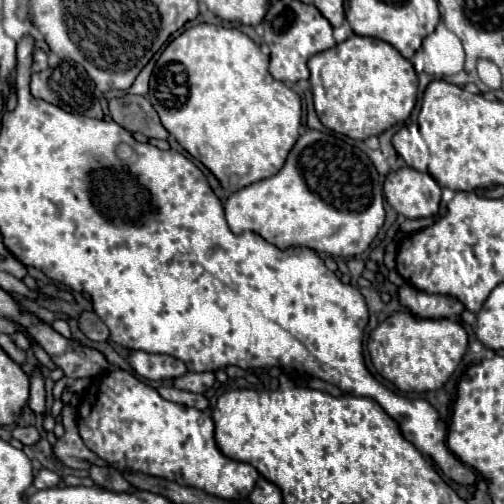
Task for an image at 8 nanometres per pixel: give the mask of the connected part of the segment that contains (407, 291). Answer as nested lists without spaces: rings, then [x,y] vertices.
[[[408,284],[399,287],[401,304],[419,318],[451,318],[465,310],[465,306],[447,294],[425,294]]]

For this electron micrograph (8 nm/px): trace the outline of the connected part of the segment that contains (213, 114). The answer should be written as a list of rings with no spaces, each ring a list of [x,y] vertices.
[[[197,24],[169,42],[151,74],[147,98],[157,110],[161,124],[175,136],[183,150],[211,170],[227,192],[237,192],[247,184],[279,172],[299,138],[301,98],[283,82],[275,80],[267,64],[269,58],[243,32],[213,24]]]

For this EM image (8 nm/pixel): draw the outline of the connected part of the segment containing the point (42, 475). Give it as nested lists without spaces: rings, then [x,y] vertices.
[[[41,468],[41,470],[37,472],[35,480],[33,480],[33,486],[35,486],[37,490],[55,488],[55,486],[59,486],[59,476],[57,476],[55,472],[51,472],[51,470],[45,470],[45,468]]]

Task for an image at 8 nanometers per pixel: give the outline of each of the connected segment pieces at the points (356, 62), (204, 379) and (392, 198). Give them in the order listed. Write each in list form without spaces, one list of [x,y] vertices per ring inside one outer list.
[[[353,34],[335,48],[311,56],[309,70],[314,109],[319,120],[329,126],[329,130],[355,140],[379,136],[397,122],[407,120],[417,100],[417,74],[413,64],[379,38]]]
[[[187,372],[185,376],[181,376],[181,378],[175,380],[175,388],[203,394],[205,390],[209,390],[213,386],[213,382],[215,382],[215,374],[213,372],[203,372],[203,374]]]
[[[403,166],[385,178],[385,198],[405,218],[429,218],[439,210],[441,188],[429,174]]]

